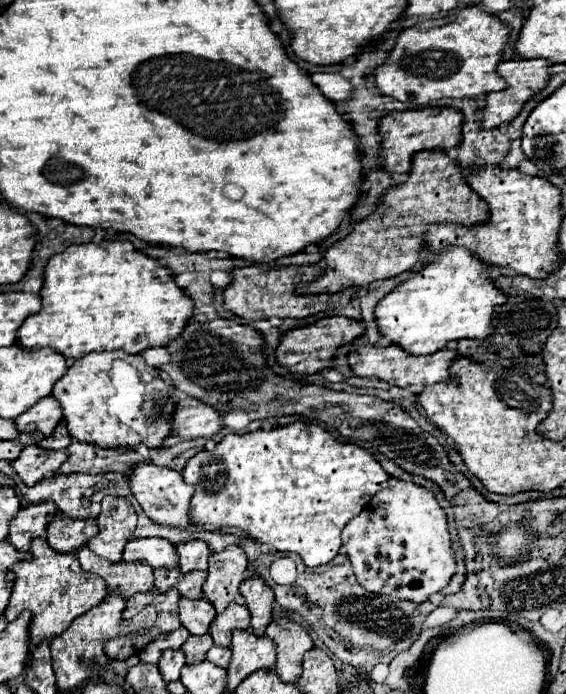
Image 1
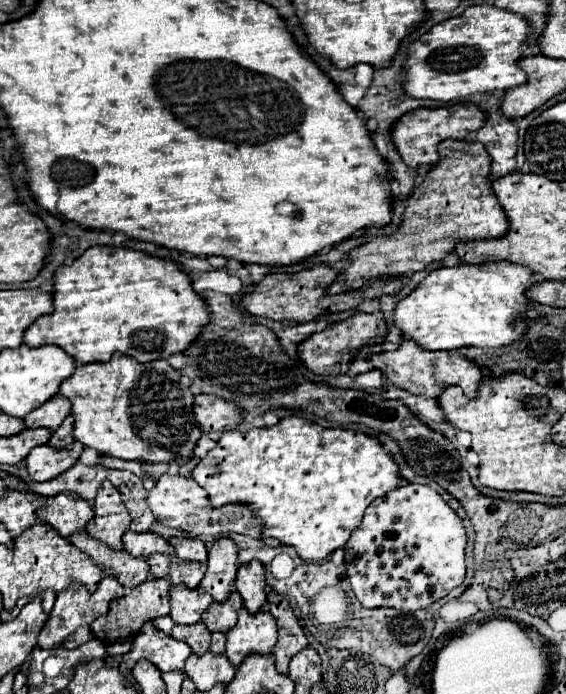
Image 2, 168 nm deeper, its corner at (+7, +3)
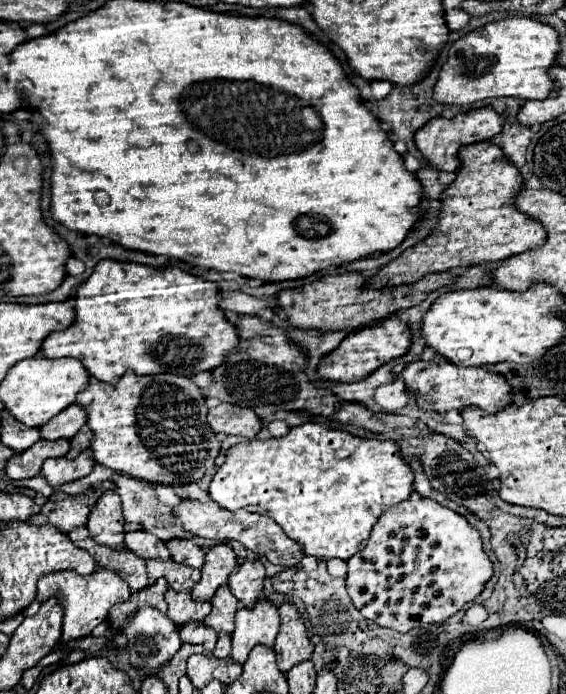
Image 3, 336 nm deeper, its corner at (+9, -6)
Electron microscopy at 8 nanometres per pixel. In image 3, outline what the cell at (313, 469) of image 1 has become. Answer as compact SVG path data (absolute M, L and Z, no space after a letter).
M303 423L293 427L281 439L251 439L227 449L225 463L217 467L209 483L209 495L219 507L235 511L247 509L251 513L267 515L275 519L287 537L301 545L305 555L317 559L349 559L363 549L371 527L383 513L383 509L409 499L413 483L413 471L403 461L395 441L359 439L347 431L327 429L319 423Z

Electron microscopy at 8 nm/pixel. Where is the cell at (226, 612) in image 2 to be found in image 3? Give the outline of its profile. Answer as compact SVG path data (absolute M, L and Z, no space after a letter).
M227 585L219 587L215 597L211 599L211 613L205 617L205 625L211 629L217 629L217 633L225 631L225 633L233 633L233 617L235 611L239 607L239 601L233 597L233 593L229 591Z

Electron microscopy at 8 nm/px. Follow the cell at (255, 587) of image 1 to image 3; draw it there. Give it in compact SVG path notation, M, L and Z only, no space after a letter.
M253 559L245 561L231 573L229 589L241 601L243 607L253 607L263 593L263 581L265 581L265 567L259 559Z

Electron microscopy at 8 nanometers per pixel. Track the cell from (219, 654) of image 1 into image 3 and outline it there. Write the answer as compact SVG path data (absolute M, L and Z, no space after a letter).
M221 633L221 635L219 635L219 641L217 641L217 647L215 647L215 651L213 651L213 655L223 659L223 657L229 657L229 651L231 651L231 635Z

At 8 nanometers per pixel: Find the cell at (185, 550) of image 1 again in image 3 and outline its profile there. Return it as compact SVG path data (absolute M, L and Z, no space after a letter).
M173 539L173 541L167 541L167 547L171 551L173 561L183 563L183 565L191 565L191 567L197 567L197 569L203 567L205 553L193 541L189 541L189 539Z

